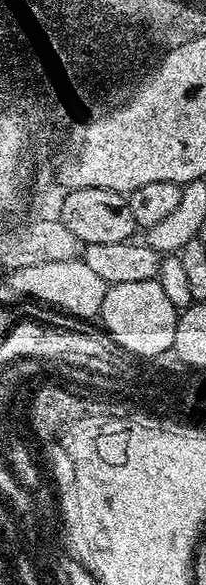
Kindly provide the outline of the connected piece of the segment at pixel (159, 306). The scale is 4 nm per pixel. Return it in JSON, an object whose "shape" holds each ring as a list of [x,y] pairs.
{"shape":[[[137,280],[137,284],[108,285],[98,317],[103,318],[102,329],[108,331],[117,345],[147,358],[171,348],[179,314],[158,280]]]}

